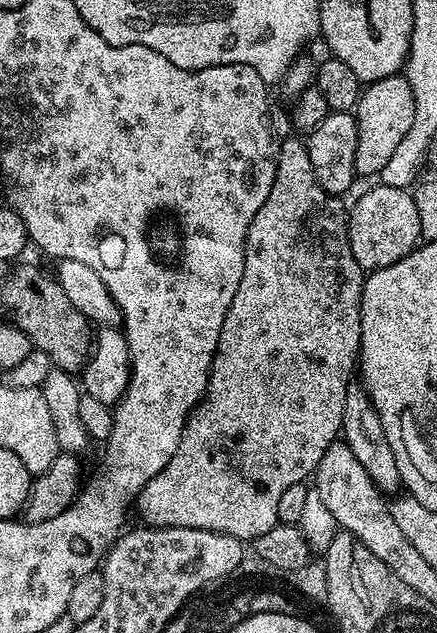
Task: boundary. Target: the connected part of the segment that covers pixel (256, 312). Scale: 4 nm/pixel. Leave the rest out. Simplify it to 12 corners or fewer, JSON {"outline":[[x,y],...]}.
{"outline":[[281,139],[206,396],[136,499],[264,536],[339,441],[364,272]]}

